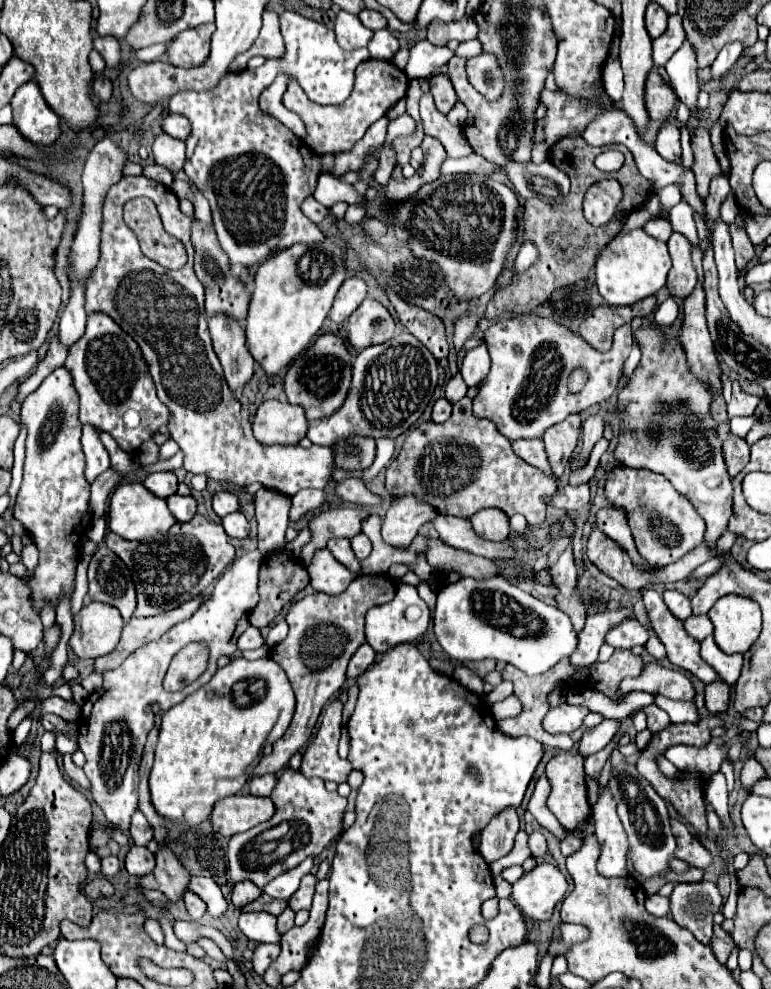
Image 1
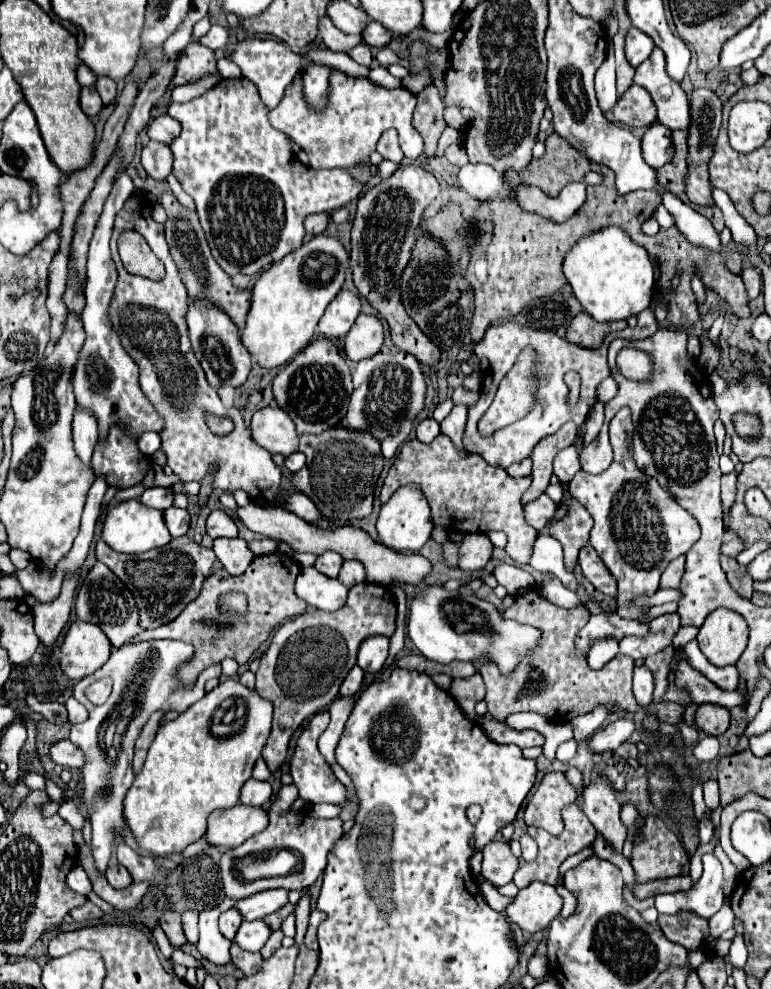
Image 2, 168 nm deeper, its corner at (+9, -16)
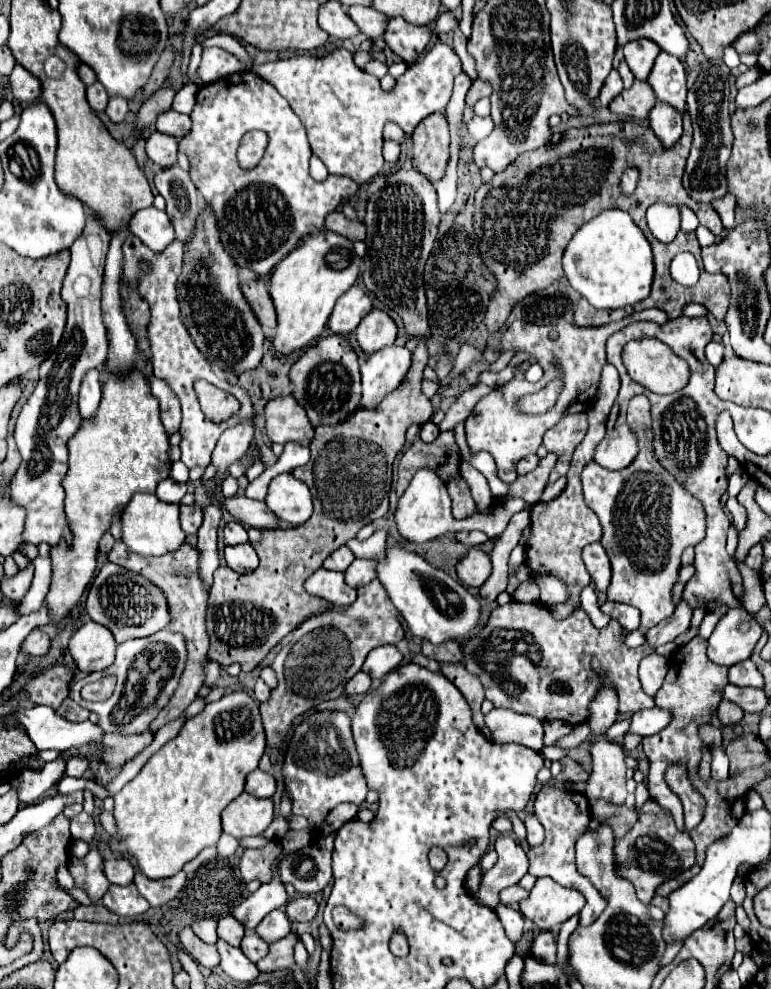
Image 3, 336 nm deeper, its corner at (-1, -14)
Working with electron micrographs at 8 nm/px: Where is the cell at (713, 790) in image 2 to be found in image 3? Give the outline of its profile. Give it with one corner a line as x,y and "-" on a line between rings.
722,748
712,750
712,778
718,782
728,778
728,758

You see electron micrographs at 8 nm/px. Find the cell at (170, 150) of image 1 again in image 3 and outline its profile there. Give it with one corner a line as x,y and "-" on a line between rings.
154,132
148,140
146,140
146,154
152,162
156,162
160,168
168,168
176,164
176,138
162,134
162,132

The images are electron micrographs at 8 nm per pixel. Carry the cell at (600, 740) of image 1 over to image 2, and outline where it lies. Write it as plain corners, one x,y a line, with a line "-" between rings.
616,718
612,720
608,726
600,728
592,740
590,740
590,748
594,754
604,754
606,750
616,750
620,744
624,744
632,732
636,730
636,724
628,718

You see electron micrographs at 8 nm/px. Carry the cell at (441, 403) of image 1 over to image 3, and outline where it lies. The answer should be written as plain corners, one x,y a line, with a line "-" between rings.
428,420
426,424
420,426
420,438
422,438
424,442
432,442
438,434
440,434
440,430
438,430
438,426
436,426
432,420

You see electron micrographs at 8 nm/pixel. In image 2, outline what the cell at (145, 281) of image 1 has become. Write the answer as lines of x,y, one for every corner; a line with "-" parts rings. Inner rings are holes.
132,196
126,206
118,212
116,216
116,224
114,224
114,234
112,234
112,256
114,256
114,262
116,262
116,268
118,268
118,284
116,284
116,290
114,290
114,298
112,298
112,304
110,304
110,318
112,318
112,324
114,324
114,330
120,334
120,340
122,340
122,346
126,348
126,352
136,360
136,364
140,366
140,386
144,390
144,394
148,396
148,400
154,404
154,408
158,408
158,412
162,412
164,420
166,420
166,428
162,430
162,448
168,456
168,466
174,470
174,474
180,476
182,482
190,482
190,480
196,480
200,482
206,472
210,470
212,464
218,464
218,476
216,476
216,482
218,482
218,488
220,490
226,490
226,492
234,492
236,488
244,488
250,496
250,500
254,502
260,502
260,504
272,504
276,502
278,494
280,494
280,480
282,480
282,472
280,468
272,462
270,458
270,452
264,450
262,446
258,446
254,440
252,440
252,434
250,430
244,426
244,418
240,414
240,410
226,410
216,394
216,390
206,382
206,376
190,348
190,340
188,340
188,332
186,332
186,308
188,308
188,292
180,280
180,274
178,274
178,268
168,252
168,244
166,244
166,238
164,238
164,226
162,224
156,224
150,216
152,212
152,206
150,202
142,200
140,196
-
124,230
134,230
138,234
142,234
146,238
146,242
150,244
152,252
164,262
166,266
166,274
162,280
158,282
150,282
146,278
140,278
140,276
132,276
124,270
122,262
120,262
120,256
118,256
118,248
116,248
116,240
118,240
118,234
124,232
-
210,412
210,414
216,414
216,416
232,416
236,428
228,434
228,436
216,436
208,430
206,422
204,422
204,414

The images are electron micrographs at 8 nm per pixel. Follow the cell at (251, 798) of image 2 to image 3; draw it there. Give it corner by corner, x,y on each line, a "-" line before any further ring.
258,768
248,774
246,792
256,798
272,798
276,792
276,780

